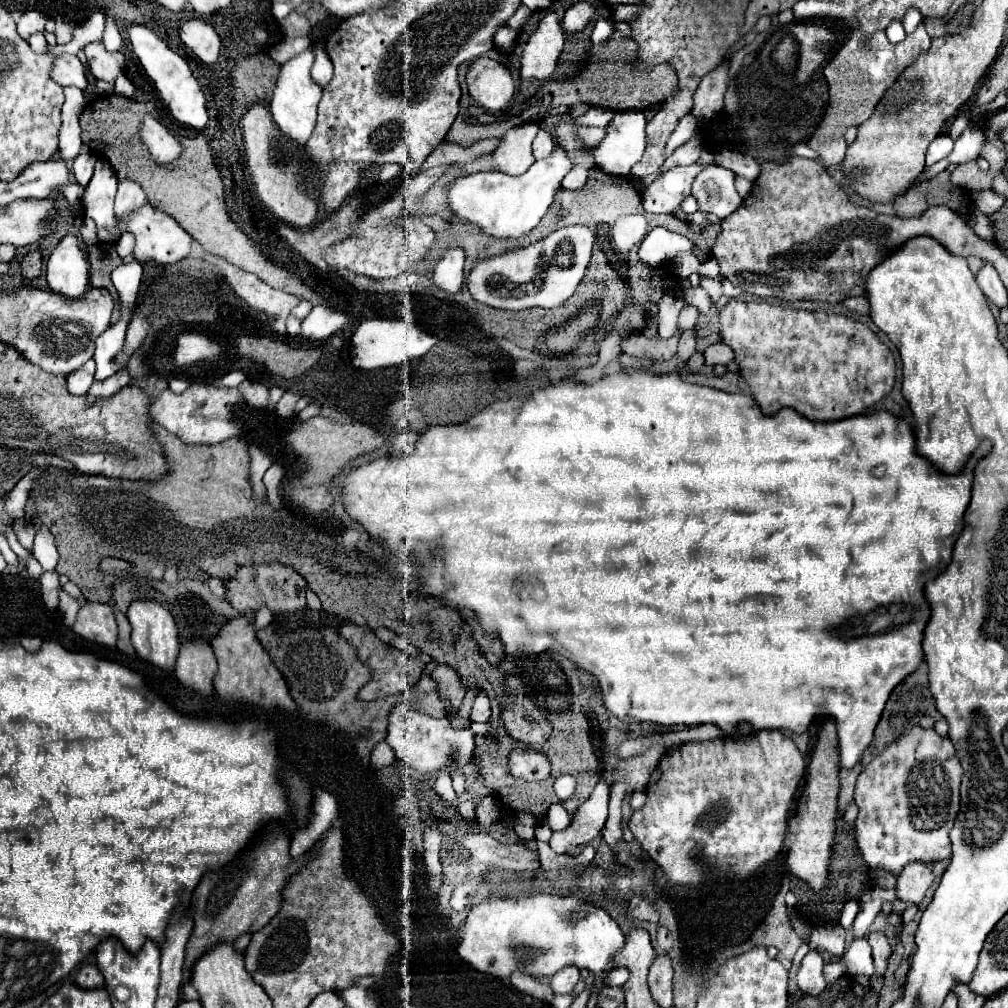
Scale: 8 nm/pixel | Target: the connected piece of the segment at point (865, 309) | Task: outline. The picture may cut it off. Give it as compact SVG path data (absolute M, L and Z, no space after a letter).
M857 296L857 298L847 298L847 302L843 302L851 312L857 312L857 314L869 314L869 302L865 296Z

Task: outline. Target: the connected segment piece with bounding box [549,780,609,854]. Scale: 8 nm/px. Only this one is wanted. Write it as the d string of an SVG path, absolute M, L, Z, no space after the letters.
M601 780L589 800L577 810L569 828L563 832L553 832L549 846L557 854L569 854L577 846L587 846L593 838L601 834L601 828L607 820L607 802L609 802L609 786Z

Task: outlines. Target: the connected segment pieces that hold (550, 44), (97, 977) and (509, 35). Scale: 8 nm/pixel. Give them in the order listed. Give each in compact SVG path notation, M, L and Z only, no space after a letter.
M549 12L531 34L521 56L521 78L545 80L557 66L565 32L555 12Z
M85 962L81 968L79 968L79 972L77 972L77 976L75 976L75 984L77 986L81 986L81 988L97 988L97 986L101 986L103 984L103 974L99 972L99 968L95 966L95 964L89 964L89 962Z
M503 26L497 34L495 34L495 46L501 48L503 52L511 52L513 46L515 46L515 38L517 38L517 32Z

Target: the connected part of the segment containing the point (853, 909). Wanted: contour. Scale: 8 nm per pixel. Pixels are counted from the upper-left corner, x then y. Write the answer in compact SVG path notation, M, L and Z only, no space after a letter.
M849 900L843 908L843 914L841 914L841 926L843 928L849 928L855 920L855 914L857 914L857 902L855 900Z

